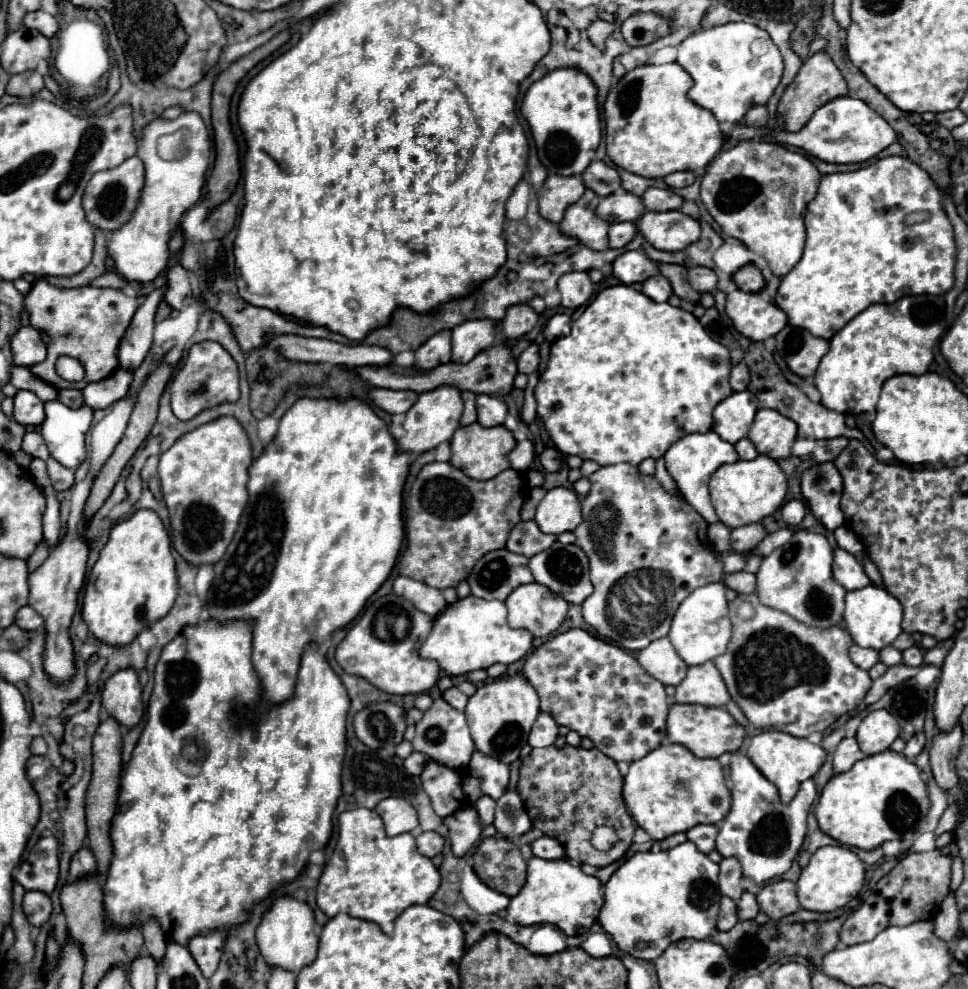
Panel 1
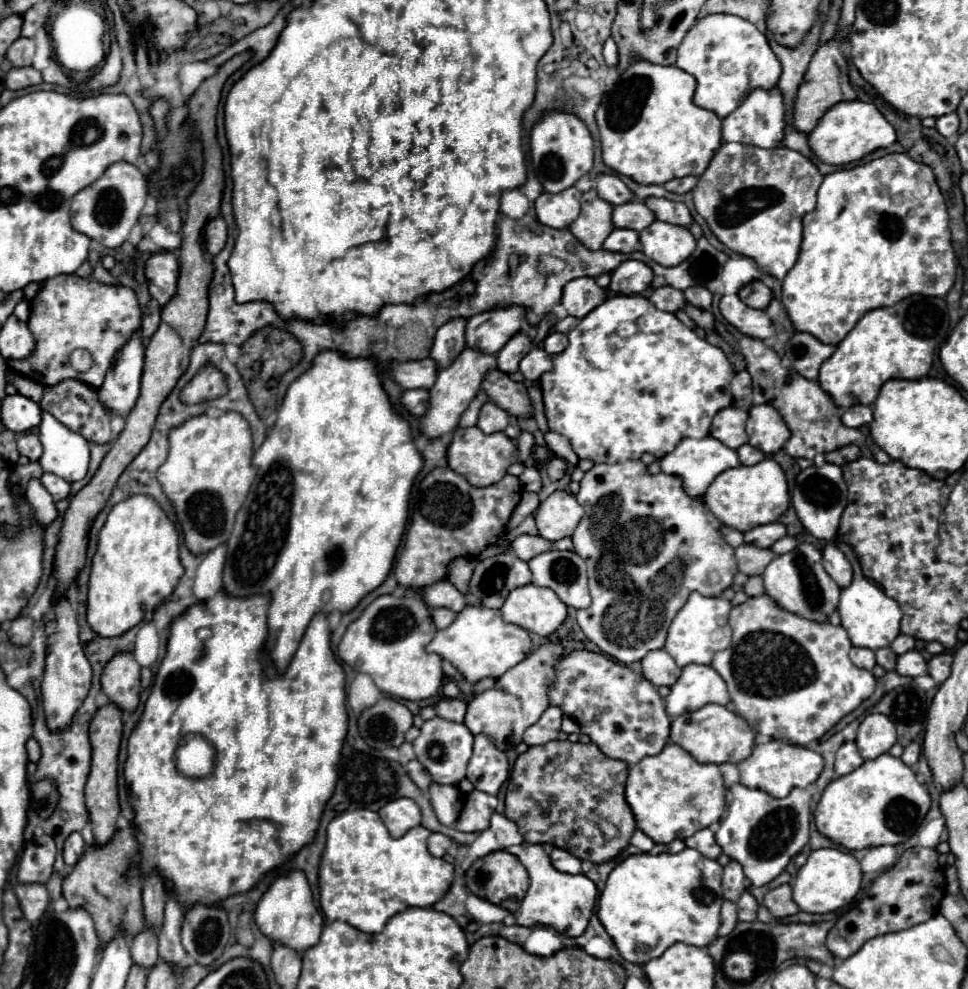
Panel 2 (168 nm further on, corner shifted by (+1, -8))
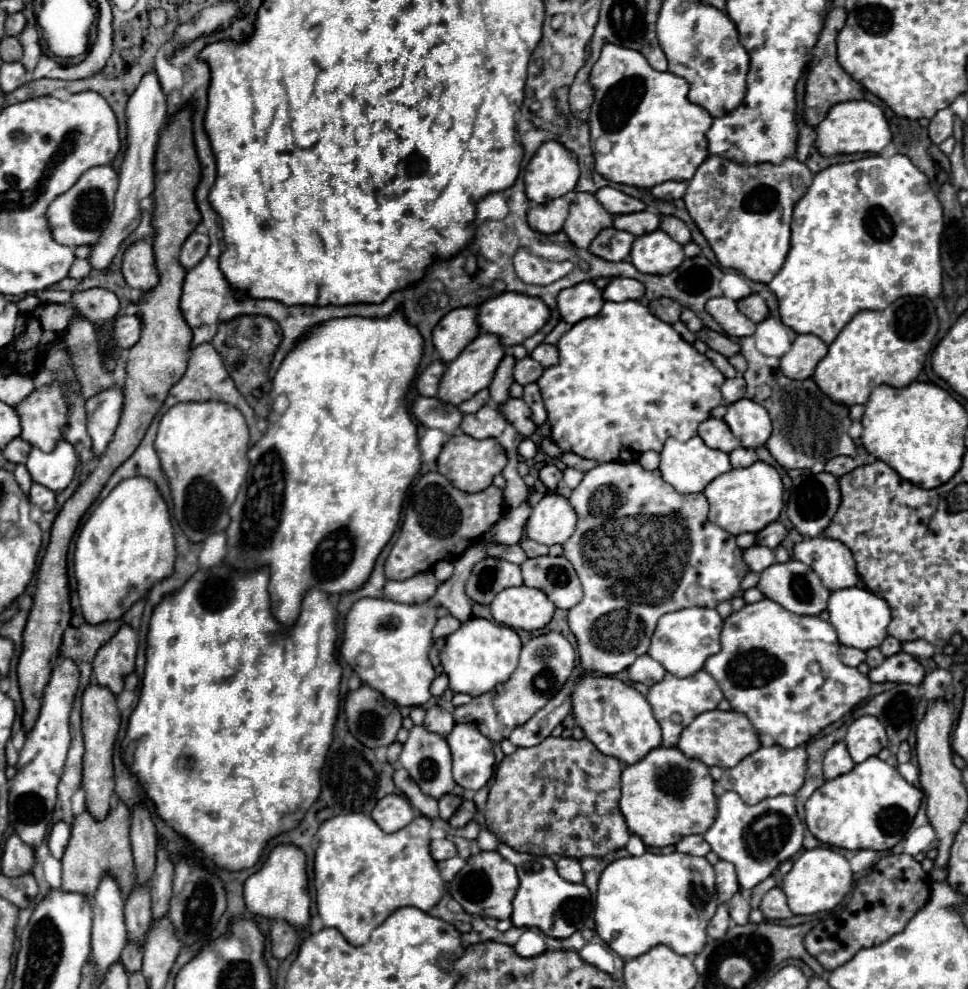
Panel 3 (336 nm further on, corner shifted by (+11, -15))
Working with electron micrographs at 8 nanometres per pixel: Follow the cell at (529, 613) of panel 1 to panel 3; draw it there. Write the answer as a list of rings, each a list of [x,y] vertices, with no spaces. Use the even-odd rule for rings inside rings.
[[[505,588],[491,602],[493,620],[513,630],[533,632],[545,628],[555,612],[553,602],[537,588]]]

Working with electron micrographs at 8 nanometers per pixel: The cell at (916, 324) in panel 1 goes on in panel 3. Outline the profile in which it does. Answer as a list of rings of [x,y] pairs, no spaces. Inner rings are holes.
[[[899,298],[893,304],[889,304],[885,310],[881,312],[873,312],[873,310],[865,310],[859,312],[843,330],[841,334],[835,338],[835,342],[829,346],[827,356],[817,364],[813,380],[819,384],[819,388],[837,404],[845,404],[845,406],[853,406],[853,404],[865,404],[871,390],[879,384],[887,384],[887,386],[895,386],[895,388],[903,388],[909,386],[919,372],[923,370],[925,364],[925,356],[933,346],[935,334],[939,328],[939,320],[935,314],[935,306],[931,300],[927,298]]]

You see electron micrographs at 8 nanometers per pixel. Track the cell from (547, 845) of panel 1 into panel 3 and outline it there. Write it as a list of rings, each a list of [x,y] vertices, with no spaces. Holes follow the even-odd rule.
[[[563,856],[555,862],[555,866],[557,866],[557,872],[561,878],[565,878],[569,882],[583,882],[583,870],[579,866],[579,860]]]

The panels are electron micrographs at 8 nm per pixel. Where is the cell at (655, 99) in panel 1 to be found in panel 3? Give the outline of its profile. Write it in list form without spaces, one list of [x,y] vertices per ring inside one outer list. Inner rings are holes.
[[[605,44],[599,60],[591,70],[591,86],[595,88],[595,102],[589,114],[591,128],[591,148],[595,154],[595,172],[599,172],[609,182],[637,186],[637,188],[653,188],[667,180],[691,180],[701,162],[709,156],[707,150],[707,130],[713,122],[709,112],[697,104],[687,100],[689,84],[669,72],[657,72],[649,66],[645,56],[637,50]],[[599,140],[609,144],[607,152],[597,148]]]

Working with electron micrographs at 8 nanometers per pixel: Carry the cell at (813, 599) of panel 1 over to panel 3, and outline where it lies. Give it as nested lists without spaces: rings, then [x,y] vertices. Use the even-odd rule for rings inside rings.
[[[789,560],[785,564],[771,564],[765,572],[759,576],[757,588],[765,594],[765,598],[781,604],[785,610],[801,616],[817,616],[827,608],[829,600],[829,590],[821,584],[819,576],[799,560]]]

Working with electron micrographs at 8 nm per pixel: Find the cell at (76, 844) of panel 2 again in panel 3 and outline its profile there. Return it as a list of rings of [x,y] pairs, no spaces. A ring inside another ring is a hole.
[[[57,822],[49,834],[49,850],[51,850],[51,856],[61,860],[63,854],[65,854],[65,848],[67,848],[67,842],[69,842],[69,836],[71,836],[71,826],[65,824],[65,822]]]

